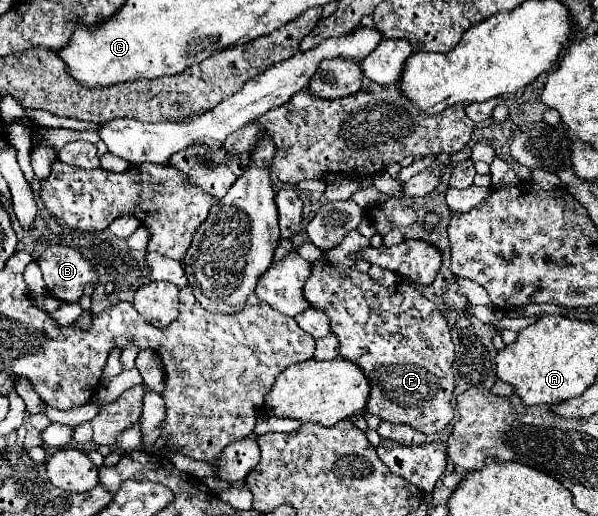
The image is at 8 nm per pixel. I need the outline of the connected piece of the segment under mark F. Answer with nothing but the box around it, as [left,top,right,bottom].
[304,230,454,434]

